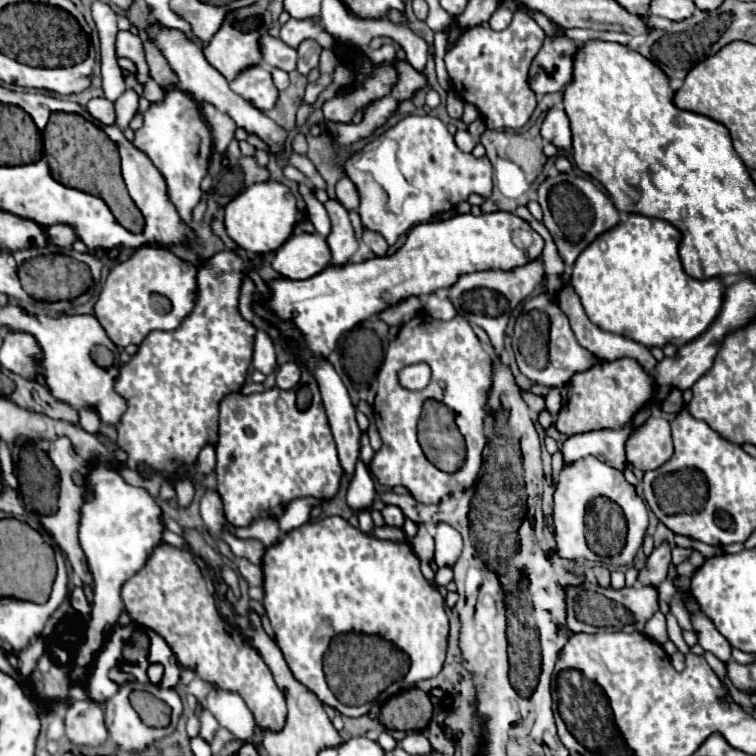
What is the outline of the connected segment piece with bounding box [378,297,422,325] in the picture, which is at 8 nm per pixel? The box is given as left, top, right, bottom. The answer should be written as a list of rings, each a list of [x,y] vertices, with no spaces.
[[[410,297],[410,299],[402,301],[402,303],[394,305],[394,307],[388,307],[388,309],[382,311],[378,317],[380,317],[382,321],[386,321],[388,325],[400,325],[400,323],[404,323],[404,321],[410,321],[416,313],[420,313],[420,309],[422,309],[422,305],[420,305],[418,297]]]

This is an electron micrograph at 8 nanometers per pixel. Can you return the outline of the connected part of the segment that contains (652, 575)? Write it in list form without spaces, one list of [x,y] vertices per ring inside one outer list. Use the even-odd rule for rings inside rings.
[[[662,543],[656,547],[650,557],[646,557],[644,565],[638,569],[638,581],[642,585],[660,585],[670,571],[670,545]]]

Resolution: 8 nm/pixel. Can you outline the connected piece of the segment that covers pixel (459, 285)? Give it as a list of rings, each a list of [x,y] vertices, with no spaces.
[[[534,259],[522,267],[514,267],[514,271],[478,271],[462,275],[452,287],[450,287],[450,301],[456,307],[456,311],[466,317],[470,323],[482,327],[494,347],[494,355],[500,355],[504,349],[504,329],[508,325],[512,309],[526,299],[536,285],[540,285],[544,279],[544,265],[542,259]]]

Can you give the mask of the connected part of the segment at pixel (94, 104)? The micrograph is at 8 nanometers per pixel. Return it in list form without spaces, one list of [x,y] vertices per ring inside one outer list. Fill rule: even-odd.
[[[98,97],[98,99],[92,99],[88,105],[86,105],[88,113],[98,119],[102,125],[114,125],[116,123],[116,113],[114,113],[114,103],[108,101],[106,97]]]

